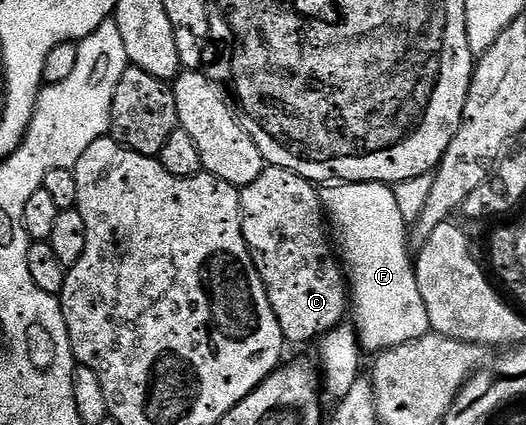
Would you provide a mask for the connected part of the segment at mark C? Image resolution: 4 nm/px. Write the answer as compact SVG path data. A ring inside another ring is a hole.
M268 165L257 179L250 181L250 185L239 188L239 193L242 237L248 246L248 256L253 259L261 281L264 282L264 291L285 340L289 344L308 343L343 324L350 307L350 291L346 286L345 272L330 242L330 228L326 222L324 206L313 180L303 179L290 169Z

